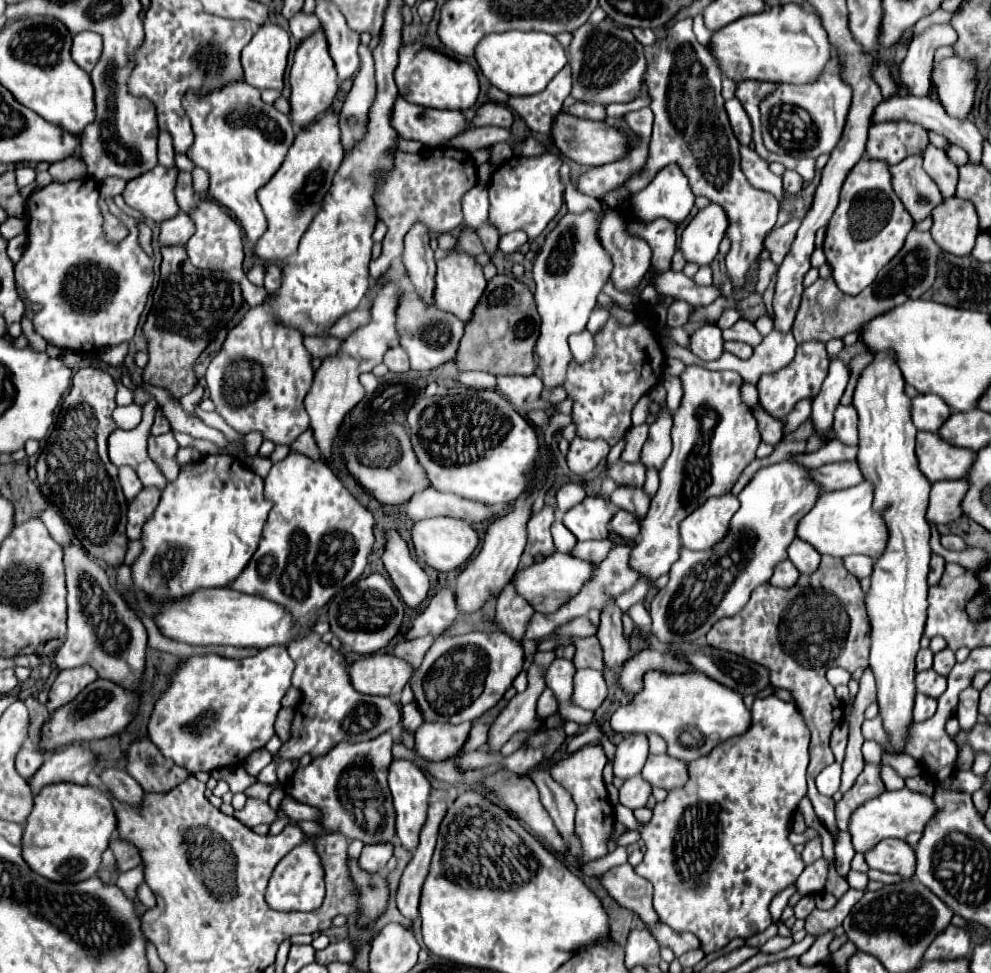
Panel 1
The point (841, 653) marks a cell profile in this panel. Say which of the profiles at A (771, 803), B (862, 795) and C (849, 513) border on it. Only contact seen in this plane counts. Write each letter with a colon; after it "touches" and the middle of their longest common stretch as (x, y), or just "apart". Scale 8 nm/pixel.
A: touches (809, 745)
B: touches (834, 817)
C: touches (832, 556)

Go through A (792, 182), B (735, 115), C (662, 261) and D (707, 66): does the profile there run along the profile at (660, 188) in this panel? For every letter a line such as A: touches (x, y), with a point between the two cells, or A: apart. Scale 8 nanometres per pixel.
A: apart
B: apart
C: touches (651, 220)
D: touches (656, 173)

